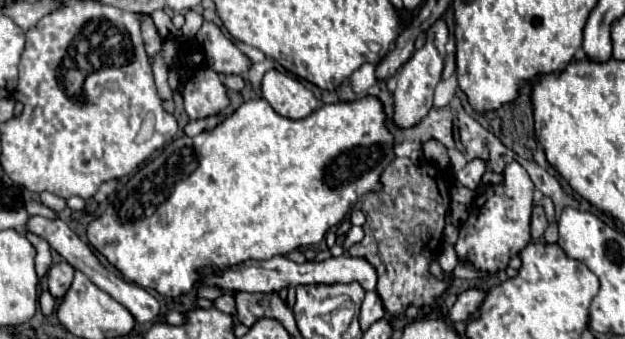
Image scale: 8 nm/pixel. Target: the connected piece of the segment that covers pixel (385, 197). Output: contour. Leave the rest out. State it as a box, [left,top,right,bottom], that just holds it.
[349,158,453,316]

